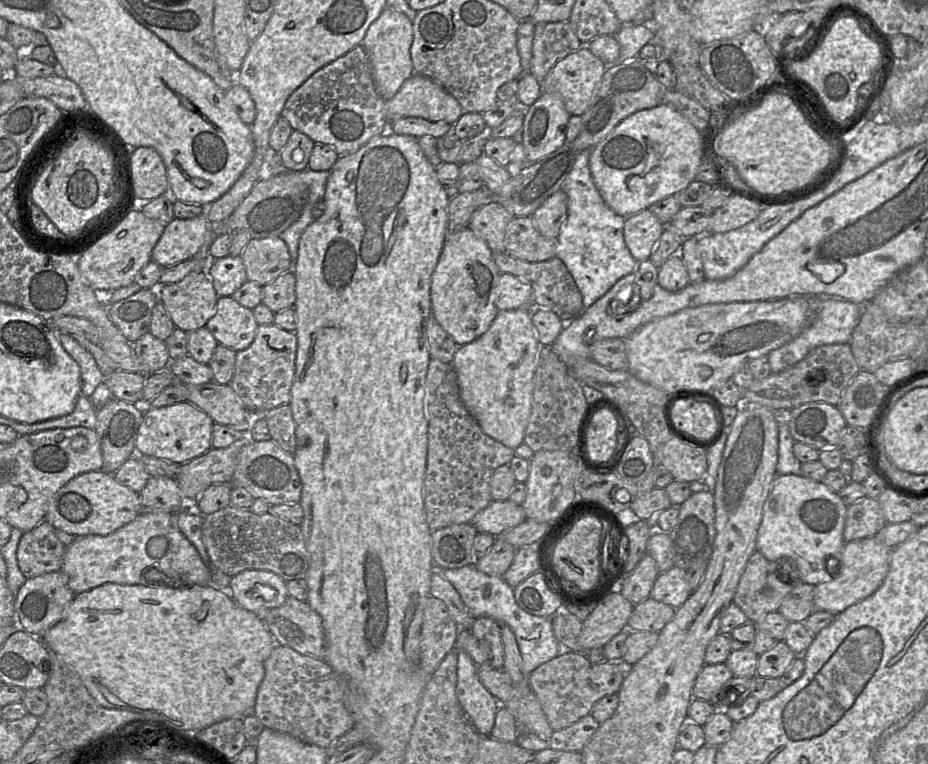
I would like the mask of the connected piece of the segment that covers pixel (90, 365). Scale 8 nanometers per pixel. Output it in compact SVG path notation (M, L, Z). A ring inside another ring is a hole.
M58 333L66 352L78 363L81 372L81 395L90 397L97 386L104 383L104 375L100 371L93 355L83 348L68 333Z

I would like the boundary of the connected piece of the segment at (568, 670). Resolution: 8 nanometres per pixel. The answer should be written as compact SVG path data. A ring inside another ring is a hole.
M563 650L529 675L529 685L538 698L554 731L564 729L591 713L593 706L607 695L617 694L627 674L624 661L591 663L586 653Z

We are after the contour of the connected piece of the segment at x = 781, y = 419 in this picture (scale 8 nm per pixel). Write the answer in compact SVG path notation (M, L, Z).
M774 411L778 422L778 459L776 475L792 474L801 475L801 463L793 454L794 439L792 438L787 423L787 412Z

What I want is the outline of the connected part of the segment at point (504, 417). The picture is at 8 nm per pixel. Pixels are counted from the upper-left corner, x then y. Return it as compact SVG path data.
M528 308L499 310L485 333L468 344L458 346L452 362L460 399L469 414L486 435L511 449L516 449L524 442L532 409L534 375L540 347L531 321L532 311Z

